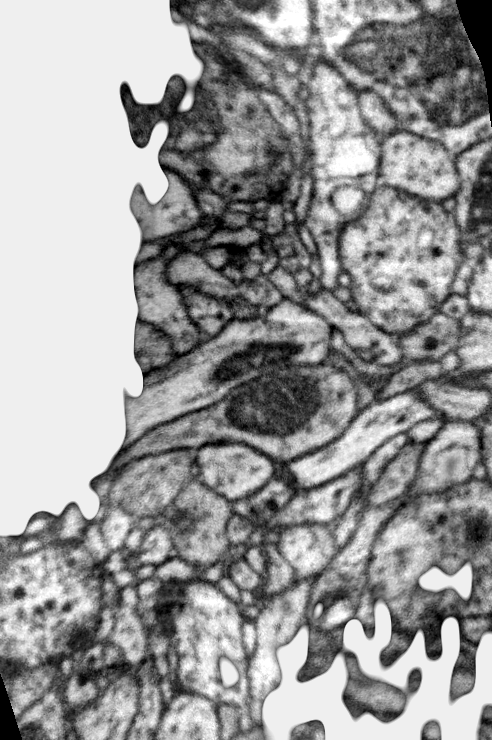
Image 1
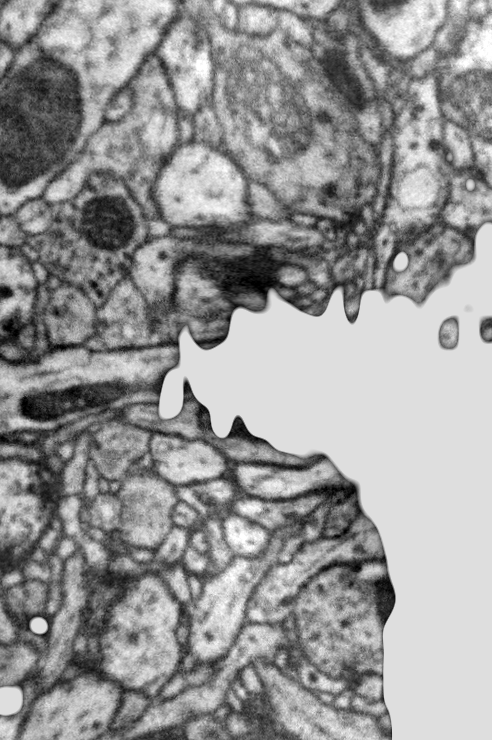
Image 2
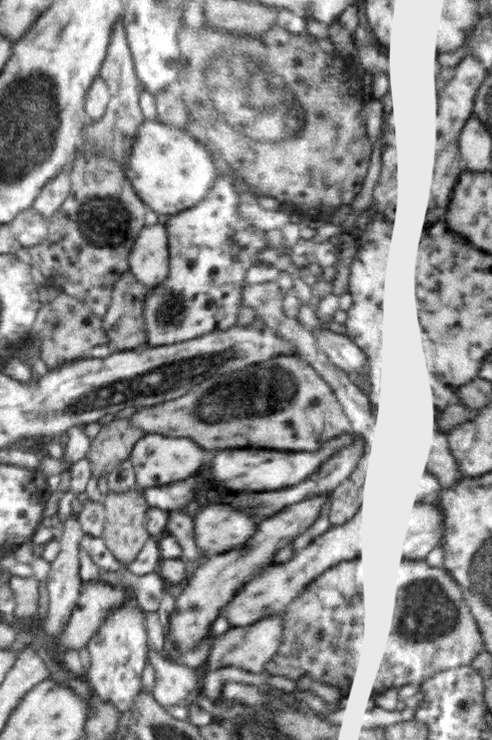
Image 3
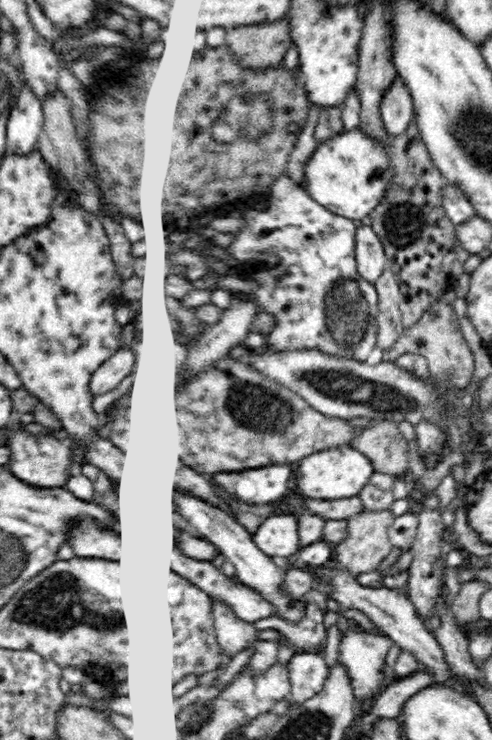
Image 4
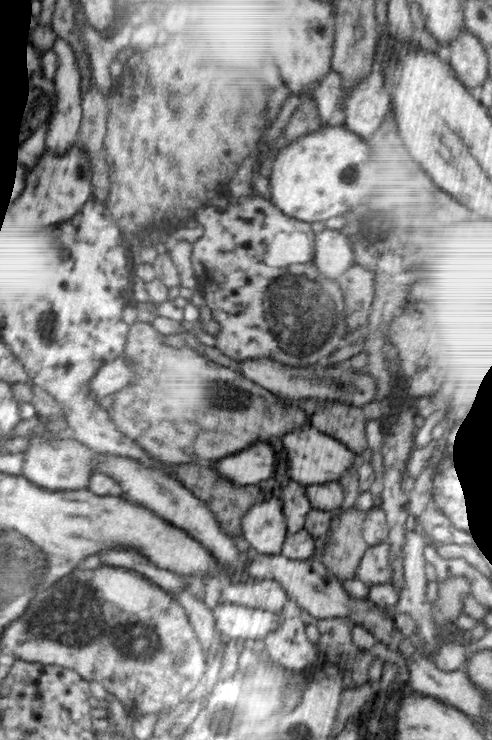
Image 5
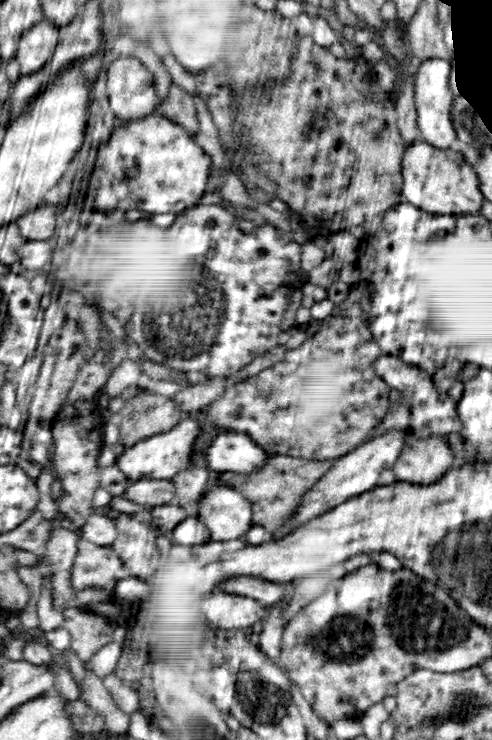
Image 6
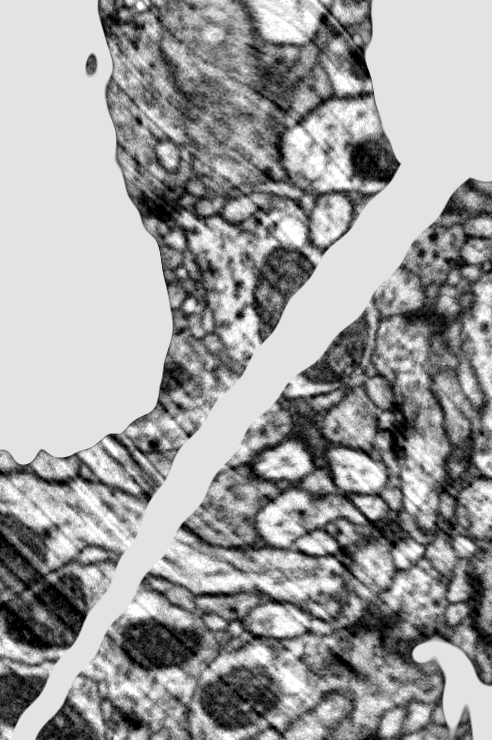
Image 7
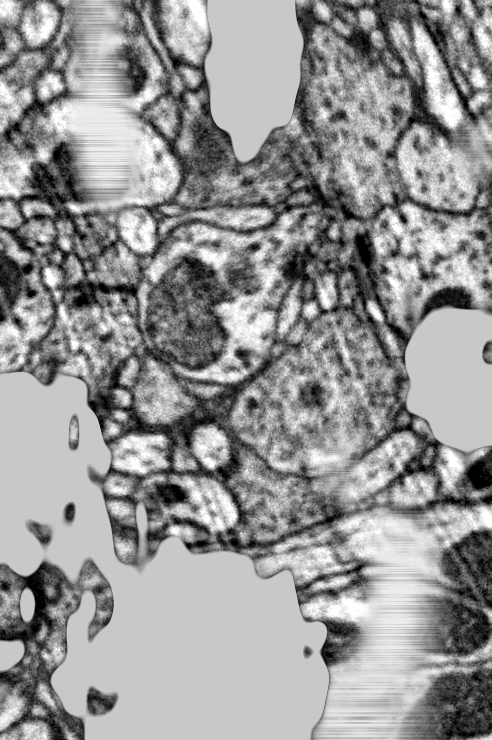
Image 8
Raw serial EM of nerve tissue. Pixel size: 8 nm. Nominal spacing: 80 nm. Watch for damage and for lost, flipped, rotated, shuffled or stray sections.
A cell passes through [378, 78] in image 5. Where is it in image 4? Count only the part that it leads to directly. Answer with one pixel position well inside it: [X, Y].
[396, 105]

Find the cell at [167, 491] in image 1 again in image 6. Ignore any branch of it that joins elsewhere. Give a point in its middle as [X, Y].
[143, 418]

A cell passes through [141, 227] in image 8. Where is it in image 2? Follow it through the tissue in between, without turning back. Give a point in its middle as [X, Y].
[152, 270]

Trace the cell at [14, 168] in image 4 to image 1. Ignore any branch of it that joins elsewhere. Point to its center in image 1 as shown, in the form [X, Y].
[426, 169]

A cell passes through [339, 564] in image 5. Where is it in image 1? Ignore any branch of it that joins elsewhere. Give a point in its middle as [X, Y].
[199, 521]

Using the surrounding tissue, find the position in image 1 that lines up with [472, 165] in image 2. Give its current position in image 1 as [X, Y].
[392, 118]

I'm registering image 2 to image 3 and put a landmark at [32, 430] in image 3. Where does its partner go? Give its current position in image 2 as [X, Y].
[34, 421]

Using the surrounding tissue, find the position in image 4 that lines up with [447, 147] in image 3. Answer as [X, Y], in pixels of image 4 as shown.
[53, 136]

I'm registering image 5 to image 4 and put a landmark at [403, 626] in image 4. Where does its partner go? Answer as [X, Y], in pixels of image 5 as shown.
[384, 627]

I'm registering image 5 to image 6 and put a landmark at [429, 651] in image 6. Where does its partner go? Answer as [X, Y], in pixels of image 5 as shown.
[57, 645]

